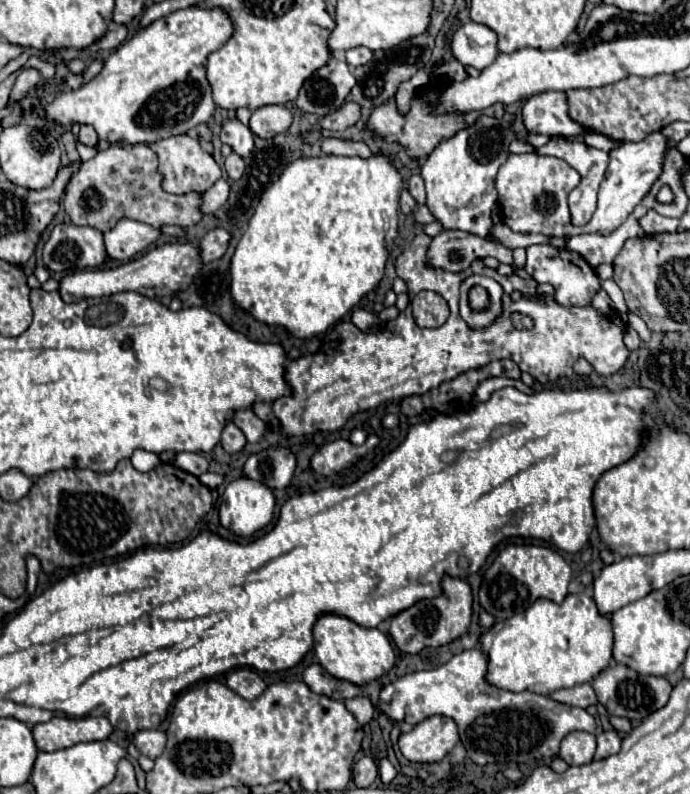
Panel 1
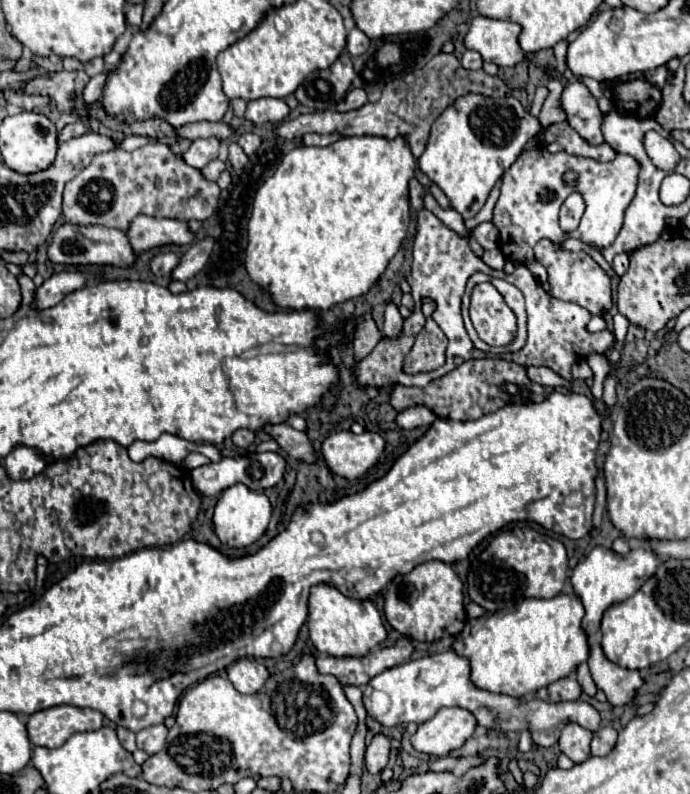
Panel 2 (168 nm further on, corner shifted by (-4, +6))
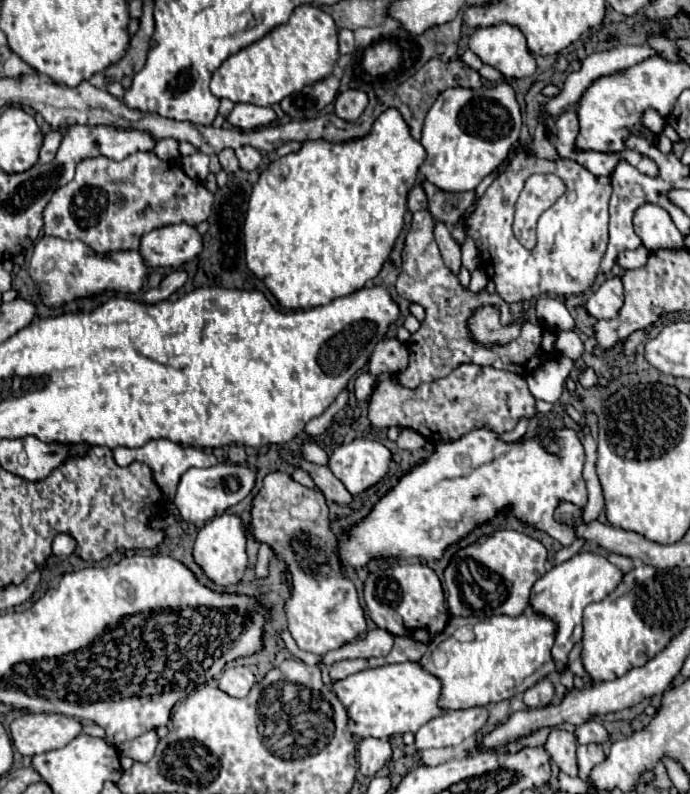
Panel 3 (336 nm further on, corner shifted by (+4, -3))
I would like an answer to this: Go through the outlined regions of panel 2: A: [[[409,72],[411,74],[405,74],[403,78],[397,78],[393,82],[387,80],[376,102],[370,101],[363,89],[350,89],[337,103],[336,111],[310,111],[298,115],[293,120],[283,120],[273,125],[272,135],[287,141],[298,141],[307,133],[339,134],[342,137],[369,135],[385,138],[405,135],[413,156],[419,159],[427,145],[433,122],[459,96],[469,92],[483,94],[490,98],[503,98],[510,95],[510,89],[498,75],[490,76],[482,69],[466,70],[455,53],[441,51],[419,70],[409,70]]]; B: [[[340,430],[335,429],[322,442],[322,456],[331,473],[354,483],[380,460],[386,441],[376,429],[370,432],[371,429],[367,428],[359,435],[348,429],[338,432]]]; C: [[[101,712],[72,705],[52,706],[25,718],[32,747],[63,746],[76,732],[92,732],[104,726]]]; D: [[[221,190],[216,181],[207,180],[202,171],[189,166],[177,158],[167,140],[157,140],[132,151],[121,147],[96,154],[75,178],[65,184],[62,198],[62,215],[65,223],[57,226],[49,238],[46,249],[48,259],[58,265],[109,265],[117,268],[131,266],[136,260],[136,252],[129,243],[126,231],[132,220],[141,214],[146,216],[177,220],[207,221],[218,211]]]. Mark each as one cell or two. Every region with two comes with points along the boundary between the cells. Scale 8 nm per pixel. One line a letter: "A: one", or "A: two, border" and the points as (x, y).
A: two, border (368, 101), (355, 109), (336, 111)
B: one
C: one
D: two, border (65, 223), (77, 225), (97, 224), (125, 231)

